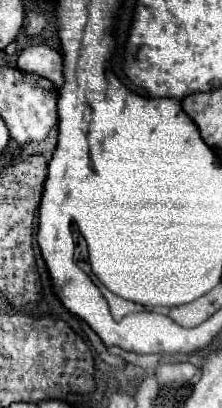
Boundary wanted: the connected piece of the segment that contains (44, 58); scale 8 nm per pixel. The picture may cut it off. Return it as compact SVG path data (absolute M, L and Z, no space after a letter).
M44 44L28 46L18 56L18 68L22 72L32 72L42 78L48 78L50 82L54 82L54 86L58 90L62 88L62 82L64 82L62 66L64 66L62 54L58 50L44 46Z

